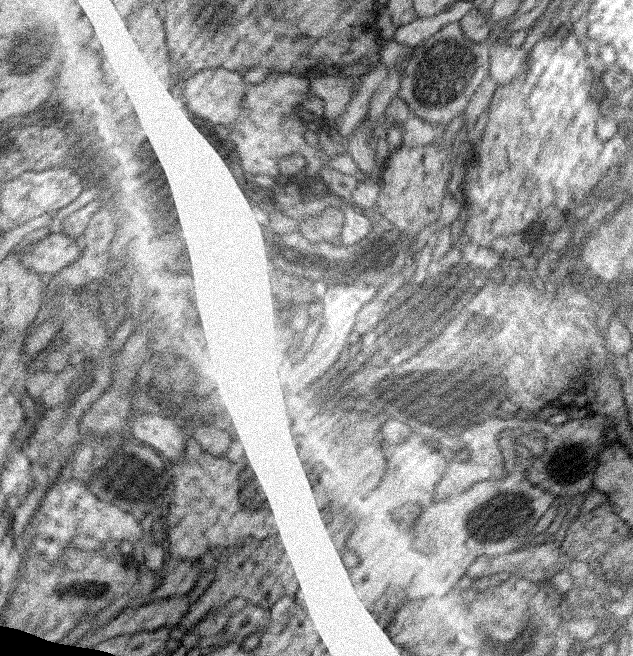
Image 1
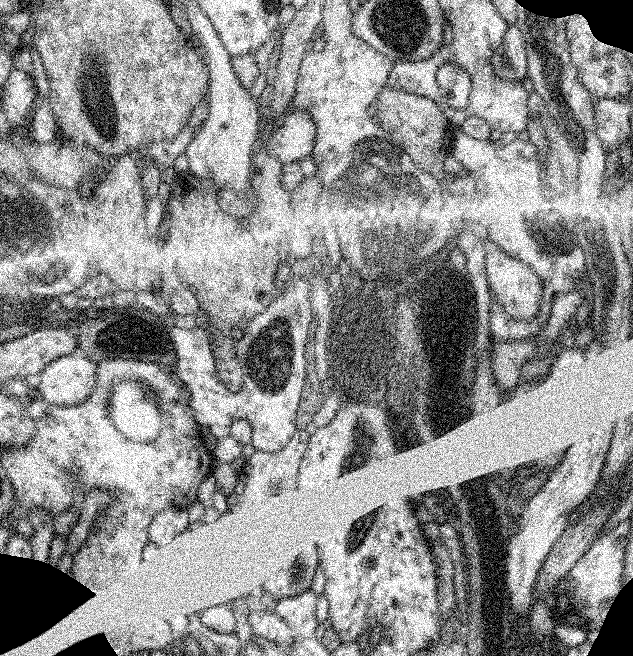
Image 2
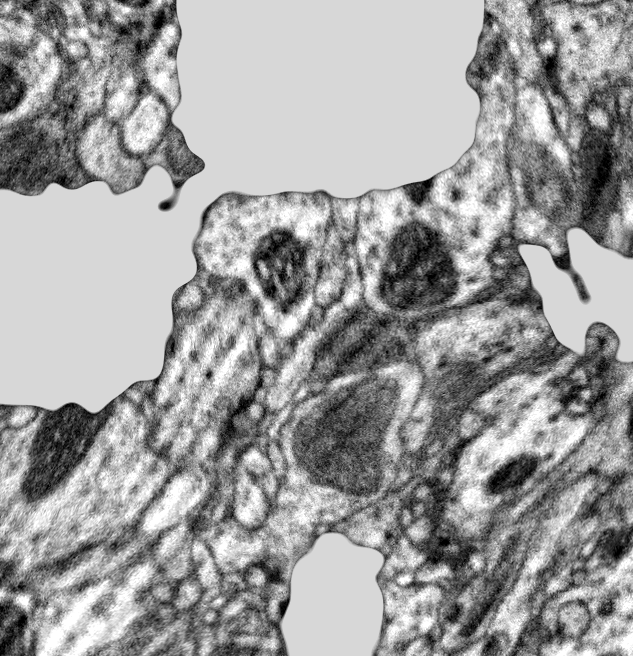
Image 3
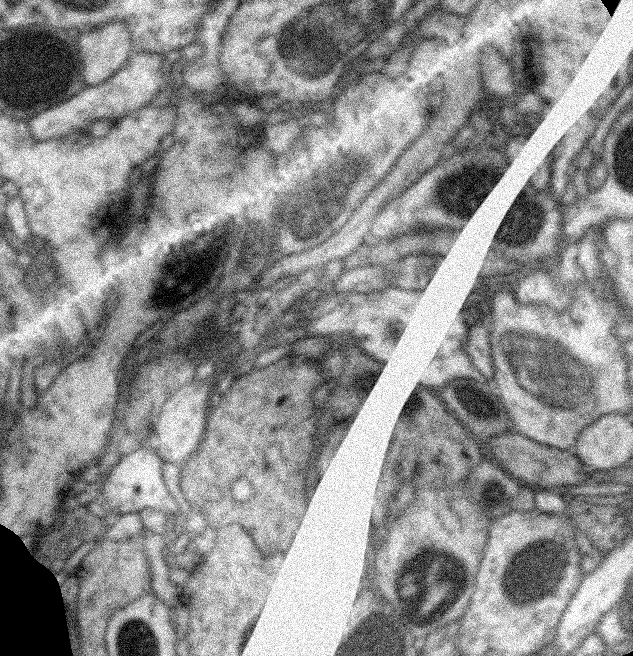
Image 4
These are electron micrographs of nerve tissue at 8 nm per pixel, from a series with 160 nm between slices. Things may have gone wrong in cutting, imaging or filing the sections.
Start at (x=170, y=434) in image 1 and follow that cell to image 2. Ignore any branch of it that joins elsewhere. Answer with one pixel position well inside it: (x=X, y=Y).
(x=291, y=141)

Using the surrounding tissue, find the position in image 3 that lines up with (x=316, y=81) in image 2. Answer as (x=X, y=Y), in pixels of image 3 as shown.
(x=250, y=540)

